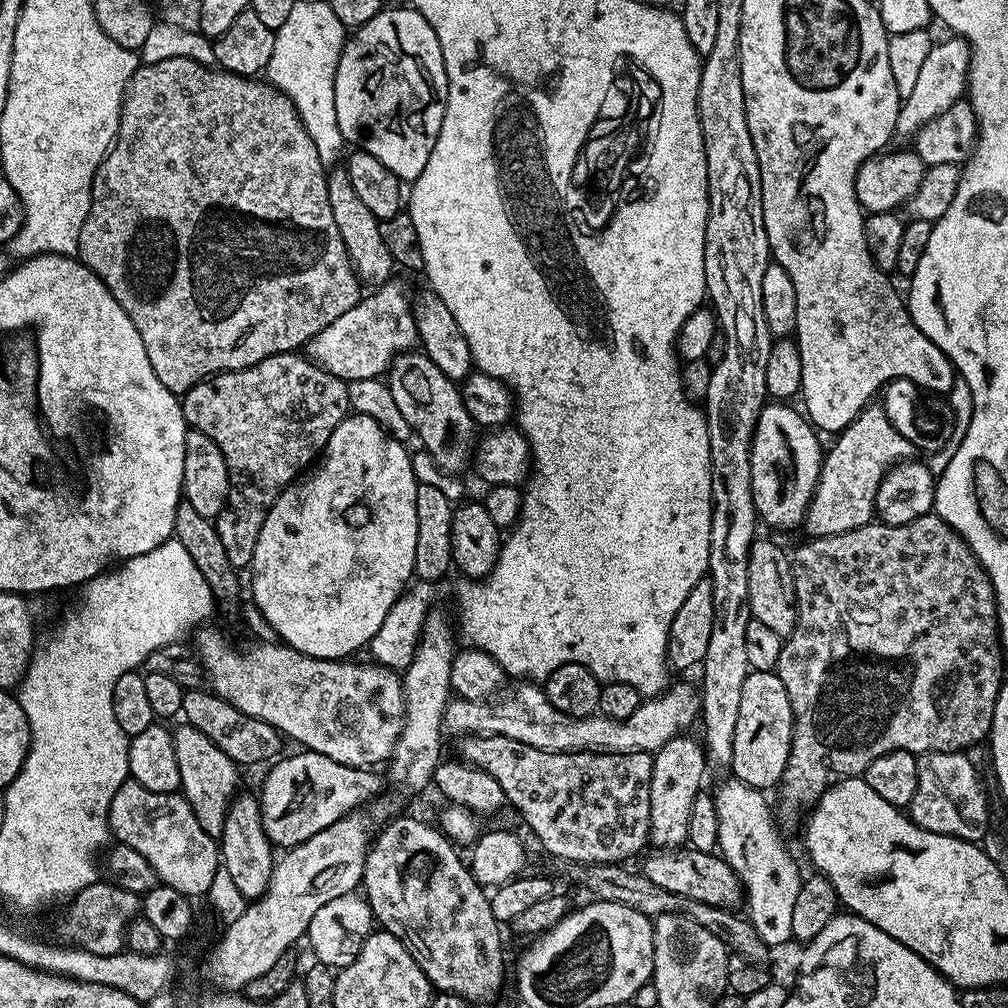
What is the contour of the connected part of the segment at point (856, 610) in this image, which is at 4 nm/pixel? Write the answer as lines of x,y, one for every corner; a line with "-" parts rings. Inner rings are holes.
929,514
922,518
914,518
914,522
905,524
886,524
883,522
873,522
862,526
858,530
846,530
846,534
834,534
833,536
818,536
807,541
795,553
791,553
792,577
794,578
794,590
796,591
796,625
792,633
783,641
780,657
774,669
776,677
786,686
786,694
790,698
792,707
792,745
788,755
788,765
784,771
784,779
779,785
778,793
784,799
784,808
790,815
796,816
803,808
808,808
817,803
820,797
828,791
829,787
837,783
840,778
856,778
868,769
868,764
874,762
882,754
890,754
894,750
906,750
917,754
927,754
929,752
959,752
971,749
971,744
976,744
979,740
987,741
992,730
992,719
994,718
994,706
1000,693
1002,677
1000,677
1000,655
1001,649
998,647
998,625
996,623
996,595
992,589
992,583
988,580
988,573
984,571
979,560
972,552
972,547
966,543
961,536
950,527
941,516

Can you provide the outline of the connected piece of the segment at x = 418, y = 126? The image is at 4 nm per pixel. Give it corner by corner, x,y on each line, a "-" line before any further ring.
385,7
347,37
344,52
340,55
334,78
334,110
338,114
340,133
349,145
362,145
363,151
374,154
374,158
378,158
378,162
382,162
382,166
401,182
416,180
422,174
440,133
446,103
445,84
444,59
430,22
426,22
415,7

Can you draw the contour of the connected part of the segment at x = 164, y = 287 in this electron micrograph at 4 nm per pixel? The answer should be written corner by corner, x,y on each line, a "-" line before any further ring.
175,56
174,58
159,60
153,64
141,63
136,73
129,78
124,90
121,102
120,125
117,128
115,143
109,149
107,156
101,162
100,168
97,169
96,175
93,178
92,205
80,234
79,259
104,281
105,286
112,292
113,298
124,307
126,314
133,320
138,334
141,335
142,342
145,343
146,354
149,355
150,365
153,367
154,374
162,382
162,386
166,386
166,390
177,394
183,394
183,392
191,393
196,385
205,383
211,377
226,372
241,372
244,368
253,368
258,362
262,362
271,356
295,353
297,350
300,350
300,347
307,340
312,340
315,336
317,339
325,328
333,327
336,320
342,318
342,314
346,314
346,310
350,310
354,305
359,304
362,299
362,293
360,293
362,281
357,276
356,271
352,269
348,251
342,242
342,234
338,234
338,226
334,222
334,210
330,210
326,166
318,154
318,146
314,146
314,142
310,138
302,118
296,113
296,107
292,105
292,101
270,84
266,82
259,84
260,82
256,78
236,76
233,72
225,72
207,64
199,64
198,61
191,60
189,56

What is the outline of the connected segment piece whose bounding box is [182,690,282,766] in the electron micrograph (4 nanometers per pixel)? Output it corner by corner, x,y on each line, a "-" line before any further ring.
188,690
184,693
183,719
202,734
206,734
206,738
210,738
210,742
214,742
214,746
218,746
218,750
222,750
222,754
230,757
237,766
260,764
263,760
271,761
281,755
282,737
274,726
253,716
242,714
242,710
226,703
211,691
192,691
196,690

